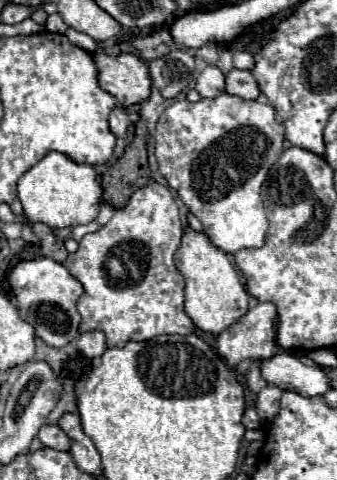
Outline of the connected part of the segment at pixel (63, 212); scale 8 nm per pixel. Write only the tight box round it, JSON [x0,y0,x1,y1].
[18,151,102,229]

